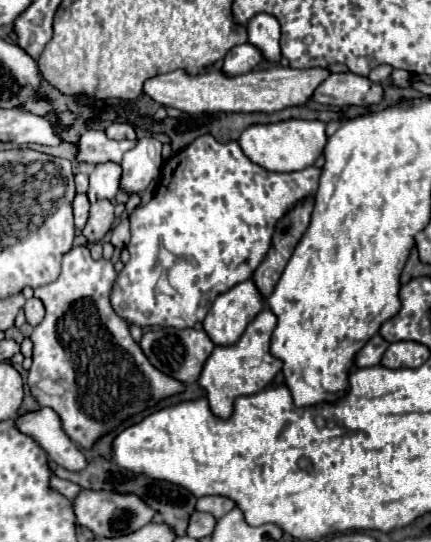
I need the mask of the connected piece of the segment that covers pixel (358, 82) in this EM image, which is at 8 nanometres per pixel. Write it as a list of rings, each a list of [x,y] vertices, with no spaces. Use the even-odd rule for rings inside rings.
[[[331,74],[313,94],[313,100],[327,106],[343,108],[345,104],[371,106],[383,102],[385,92],[381,84],[357,74]]]

